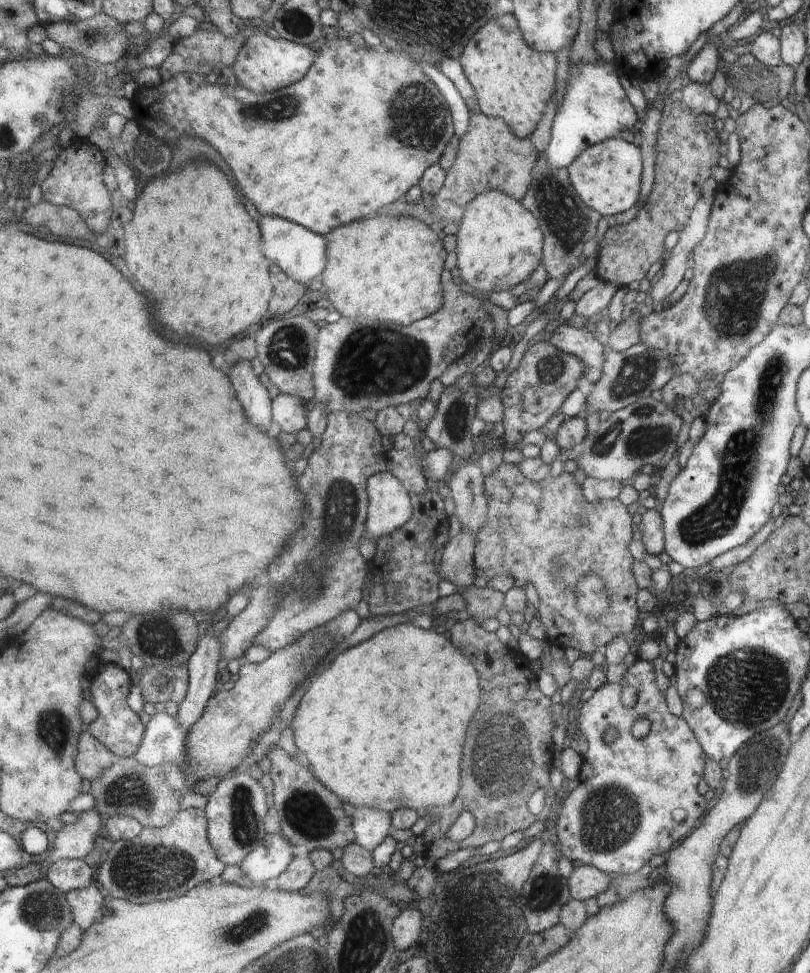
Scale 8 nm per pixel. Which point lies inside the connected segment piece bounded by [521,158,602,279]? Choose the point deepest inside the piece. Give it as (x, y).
(566, 222)

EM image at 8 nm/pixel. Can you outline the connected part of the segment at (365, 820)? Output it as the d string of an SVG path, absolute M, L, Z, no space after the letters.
M358 805L352 812L352 823L355 826L356 843L373 852L388 834L390 813Z

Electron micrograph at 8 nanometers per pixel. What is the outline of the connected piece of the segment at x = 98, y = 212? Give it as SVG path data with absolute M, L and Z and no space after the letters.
M77 136L58 156L50 175L43 182L39 182L43 196L46 197L45 201L75 209L84 220L89 221L96 232L106 231L118 205L118 198L115 194L110 194L104 184L104 170L109 165L107 153L100 146L92 144L88 137Z

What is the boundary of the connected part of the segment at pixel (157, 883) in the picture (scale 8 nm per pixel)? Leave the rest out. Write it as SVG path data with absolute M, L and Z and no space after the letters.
M188 806L178 814L176 821L170 827L146 827L143 834L135 840L116 841L107 861L98 868L98 872L99 880L109 892L109 898L127 899L144 904L148 900L152 902L152 900L178 898L200 884L218 882L227 867L212 845L207 810Z

